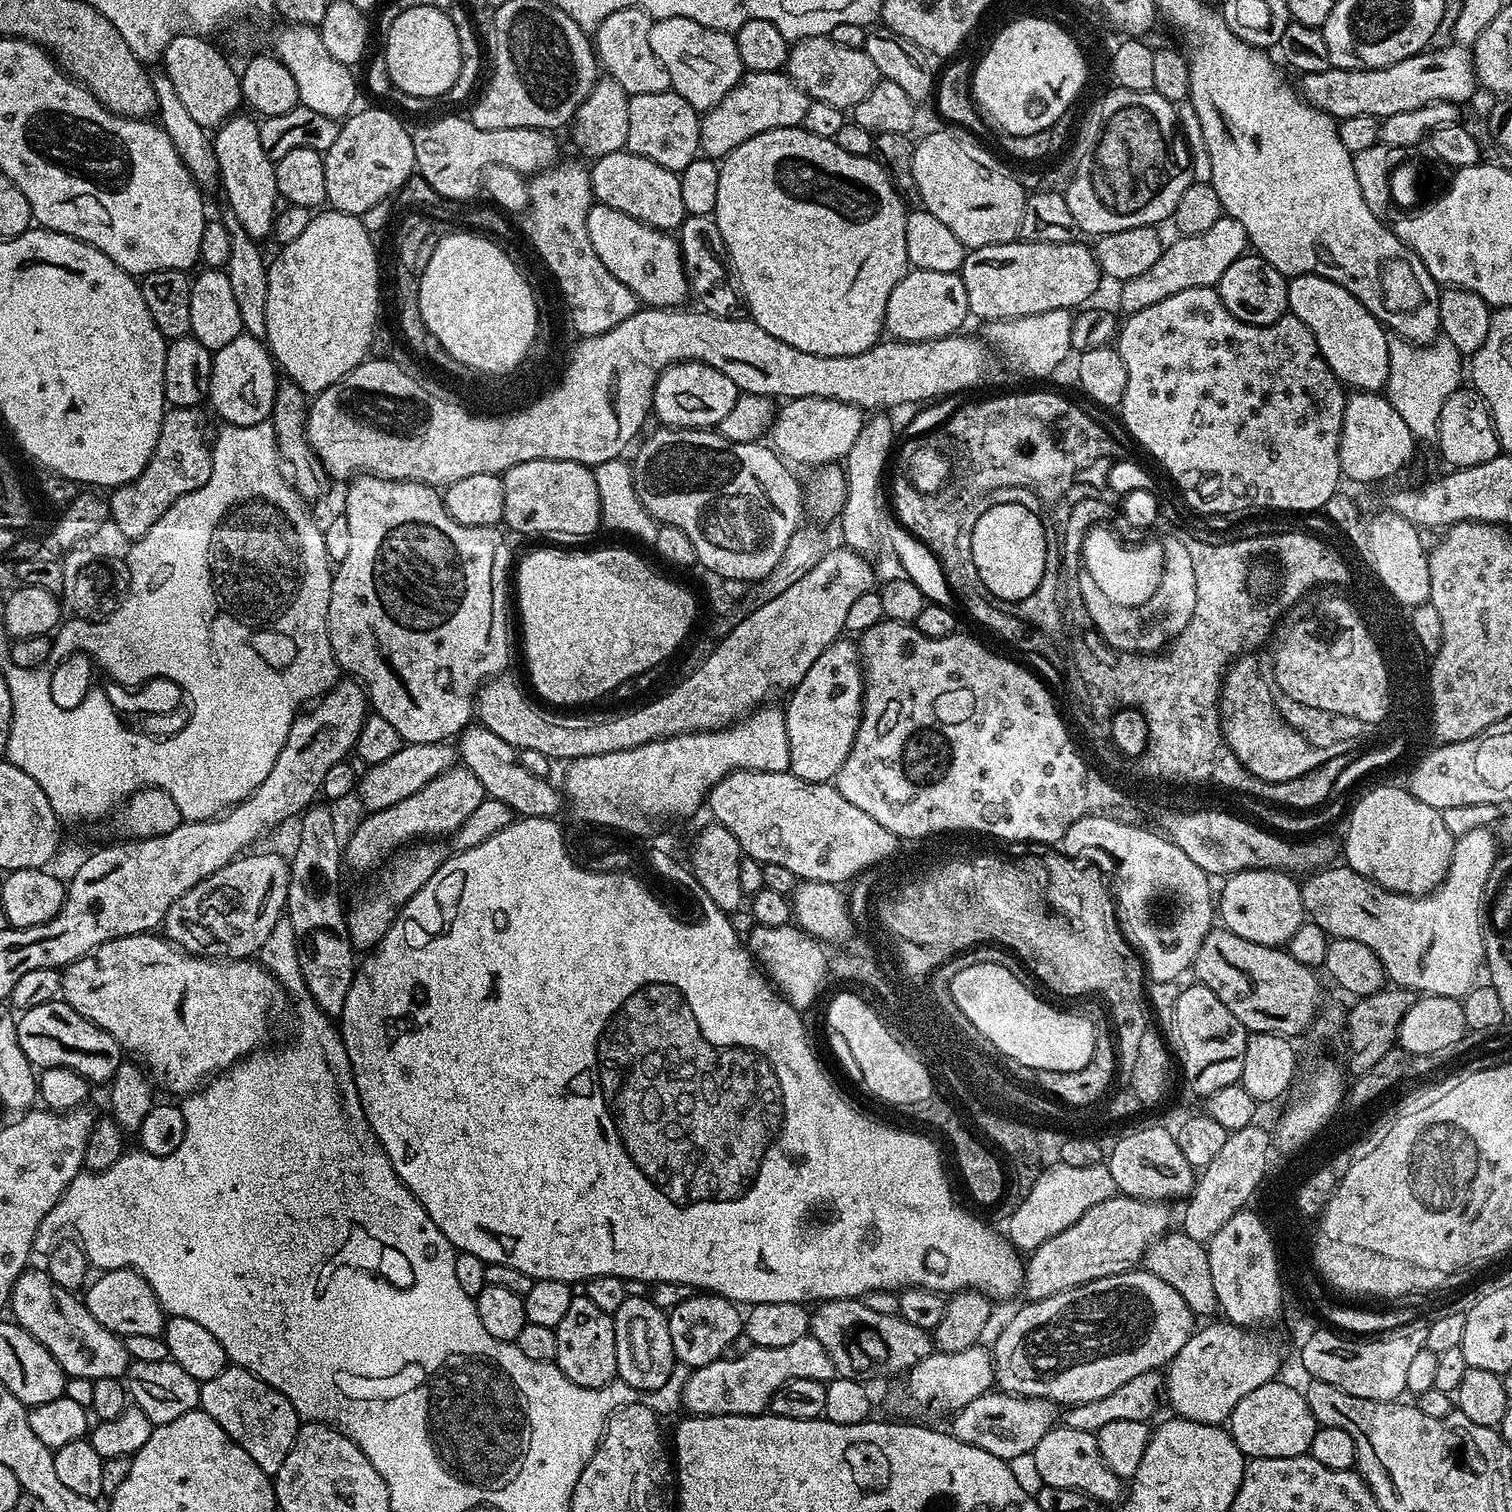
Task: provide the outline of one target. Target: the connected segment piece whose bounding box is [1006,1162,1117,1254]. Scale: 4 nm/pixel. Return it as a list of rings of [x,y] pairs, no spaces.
[[[1101,1162],[1094,1166],[1060,1164],[1055,1172],[1056,1180],[1048,1181],[1045,1186],[1030,1185],[1028,1193],[1022,1196],[1024,1207],[1021,1213],[1017,1213],[1014,1218],[1007,1217],[1006,1239],[1021,1253],[1031,1254],[1042,1242],[1072,1226],[1078,1217],[1090,1210],[1090,1206],[1098,1206],[1098,1202],[1106,1202],[1111,1196],[1117,1195],[1116,1183],[1107,1163]]]

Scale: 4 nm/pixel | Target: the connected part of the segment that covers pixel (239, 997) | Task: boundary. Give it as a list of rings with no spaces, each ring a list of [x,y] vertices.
[[[140,932],[136,936],[123,936],[122,938],[114,938],[105,944],[99,944],[94,950],[90,950],[82,958],[75,960],[73,964],[67,965],[60,977],[60,992],[64,1003],[70,1005],[78,1014],[82,1014],[82,1018],[86,1018],[91,1024],[98,1025],[106,1034],[110,1034],[120,1043],[121,1049],[127,1055],[128,1052],[132,1055],[129,1057],[139,1061],[150,1073],[157,1089],[165,1088],[168,1092],[191,1094],[205,1083],[206,1078],[223,1072],[225,1068],[231,1068],[233,1064],[243,1060],[249,1052],[255,1052],[263,1045],[260,1043],[268,1036],[268,1019],[271,1018],[272,1007],[276,1004],[278,985],[275,976],[255,959],[221,960],[195,956],[181,950],[165,939],[163,935]]]

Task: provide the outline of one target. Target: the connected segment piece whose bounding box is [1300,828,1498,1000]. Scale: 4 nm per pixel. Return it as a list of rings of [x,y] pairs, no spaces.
[[[1472,828],[1459,833],[1448,877],[1427,896],[1407,896],[1401,892],[1386,890],[1381,884],[1373,884],[1361,872],[1347,866],[1329,866],[1311,873],[1308,881],[1300,884],[1304,911],[1329,937],[1341,940],[1350,938],[1362,942],[1374,950],[1382,962],[1385,977],[1395,987],[1425,996],[1445,996],[1460,1000],[1472,989],[1485,967],[1486,928],[1480,925],[1480,899],[1488,888],[1488,879],[1496,867],[1496,836],[1488,828]]]

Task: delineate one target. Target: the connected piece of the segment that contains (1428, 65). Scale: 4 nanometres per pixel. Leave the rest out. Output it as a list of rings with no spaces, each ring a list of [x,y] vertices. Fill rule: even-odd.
[[[1458,44],[1425,50],[1385,68],[1330,67],[1320,73],[1303,73],[1298,88],[1309,104],[1337,121],[1354,118],[1354,114],[1383,118],[1402,114],[1402,110],[1418,110],[1418,106],[1437,104],[1440,100],[1460,106],[1463,100],[1471,98],[1472,91],[1477,91],[1478,81],[1471,51],[1467,47],[1459,48]]]

